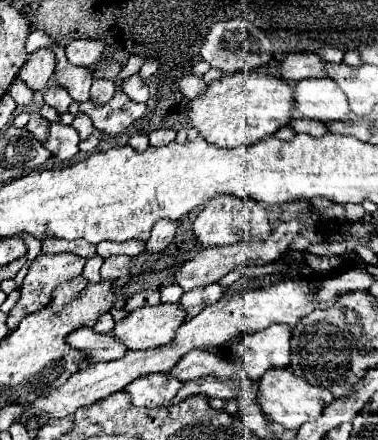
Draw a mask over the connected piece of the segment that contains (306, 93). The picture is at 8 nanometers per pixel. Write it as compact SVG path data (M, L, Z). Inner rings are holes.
M306 79L296 83L296 109L302 117L324 125L342 121L350 113L350 105L334 79Z

